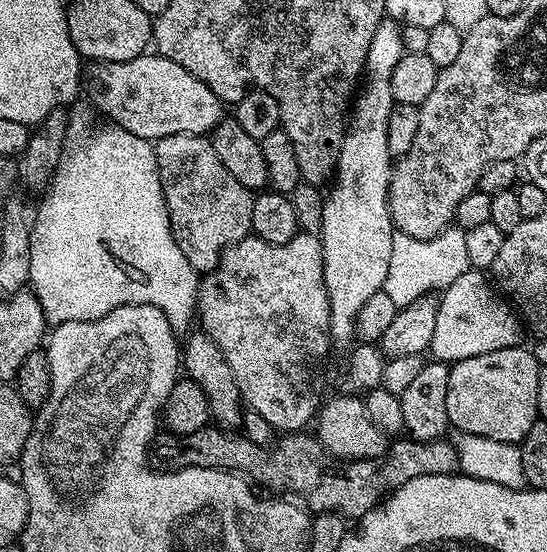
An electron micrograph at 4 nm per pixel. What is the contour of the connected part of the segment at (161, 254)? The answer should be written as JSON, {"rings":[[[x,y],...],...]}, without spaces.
{"rings":[[[73,111],[68,134],[71,142],[62,158],[61,166],[57,168],[52,182],[49,183],[45,195],[45,215],[43,211],[43,226],[34,229],[31,233],[31,273],[29,274],[28,286],[36,295],[39,305],[43,309],[46,320],[56,325],[67,321],[91,321],[111,313],[111,309],[119,309],[123,305],[142,303],[143,305],[155,305],[163,314],[169,318],[169,323],[174,331],[185,333],[190,330],[197,313],[197,288],[199,286],[199,272],[183,257],[183,249],[175,245],[175,237],[171,233],[171,221],[167,213],[167,205],[163,197],[163,189],[159,181],[159,169],[157,158],[153,152],[154,144],[143,137],[135,137],[135,133],[127,133],[127,129],[116,125],[104,125],[98,131],[92,131],[89,126],[93,119],[85,111]]]}

